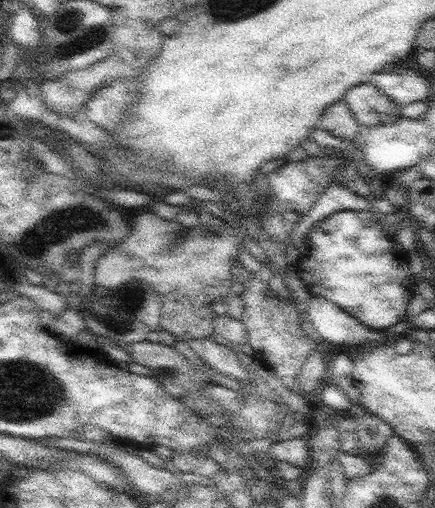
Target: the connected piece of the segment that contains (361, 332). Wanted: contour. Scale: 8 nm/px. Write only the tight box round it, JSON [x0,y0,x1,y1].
[308,295,385,347]

